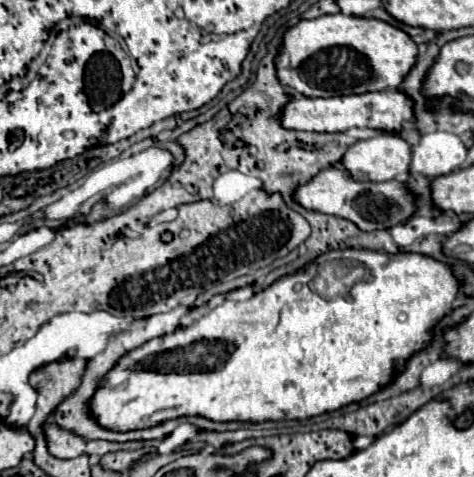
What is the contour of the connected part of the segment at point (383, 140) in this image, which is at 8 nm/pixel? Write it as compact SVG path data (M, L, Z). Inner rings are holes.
M379 134L355 142L345 152L343 164L355 180L385 182L405 178L411 166L411 144L395 134Z

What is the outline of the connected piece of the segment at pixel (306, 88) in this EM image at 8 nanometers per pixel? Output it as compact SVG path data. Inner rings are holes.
M345 14L301 20L287 30L277 54L277 78L303 96L363 94L373 90L397 88L411 72L419 46L397 26L377 18L355 18Z

